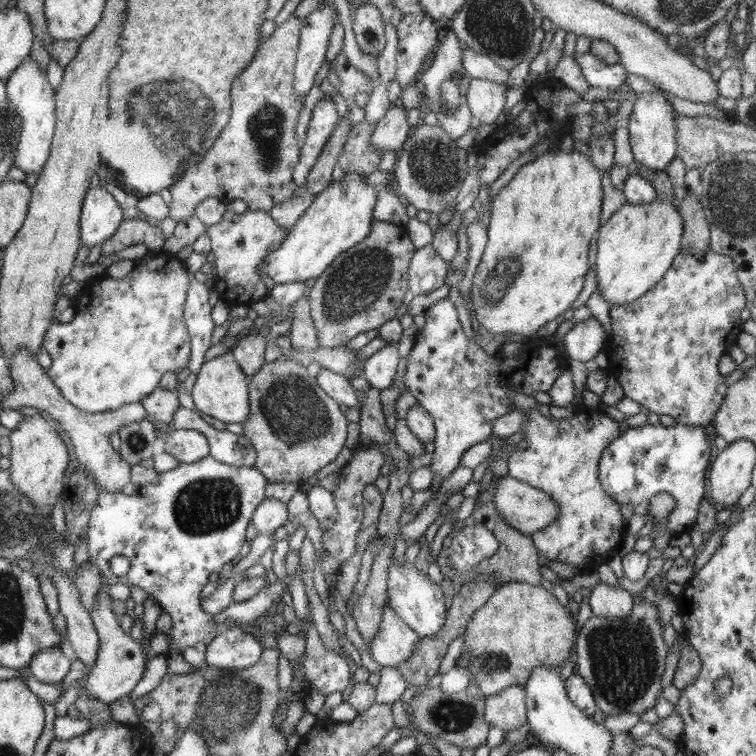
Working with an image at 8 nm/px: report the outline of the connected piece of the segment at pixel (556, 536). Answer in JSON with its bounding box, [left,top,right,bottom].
[508,407,626,568]

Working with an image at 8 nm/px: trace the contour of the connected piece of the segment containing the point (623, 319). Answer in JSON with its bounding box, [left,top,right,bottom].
[604,248,746,427]

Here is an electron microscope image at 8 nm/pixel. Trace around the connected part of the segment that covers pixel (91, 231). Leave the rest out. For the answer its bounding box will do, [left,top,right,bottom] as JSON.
[81,187,123,248]

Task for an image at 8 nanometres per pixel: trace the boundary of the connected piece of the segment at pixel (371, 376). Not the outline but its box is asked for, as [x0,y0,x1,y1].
[362,344,400,391]

